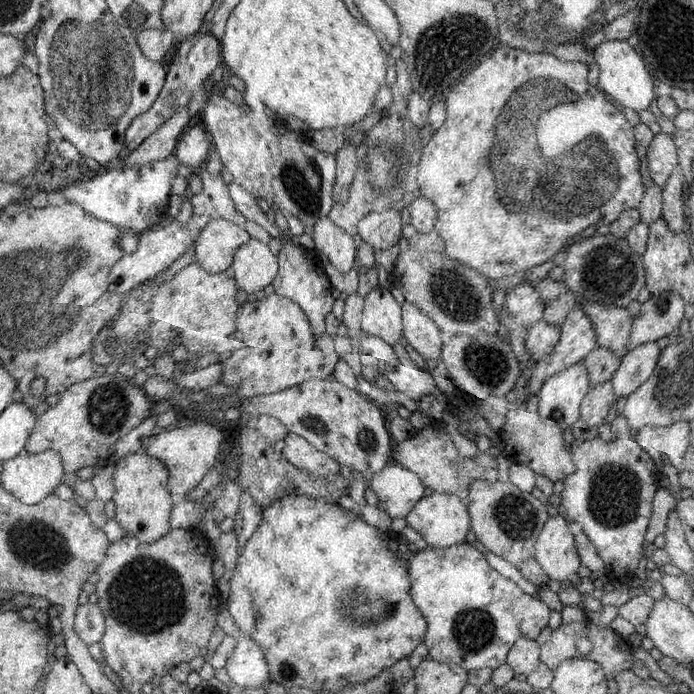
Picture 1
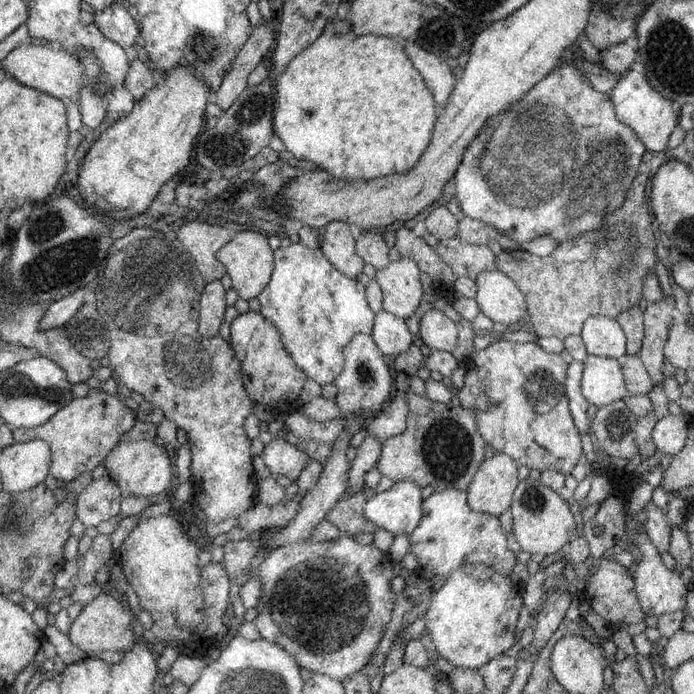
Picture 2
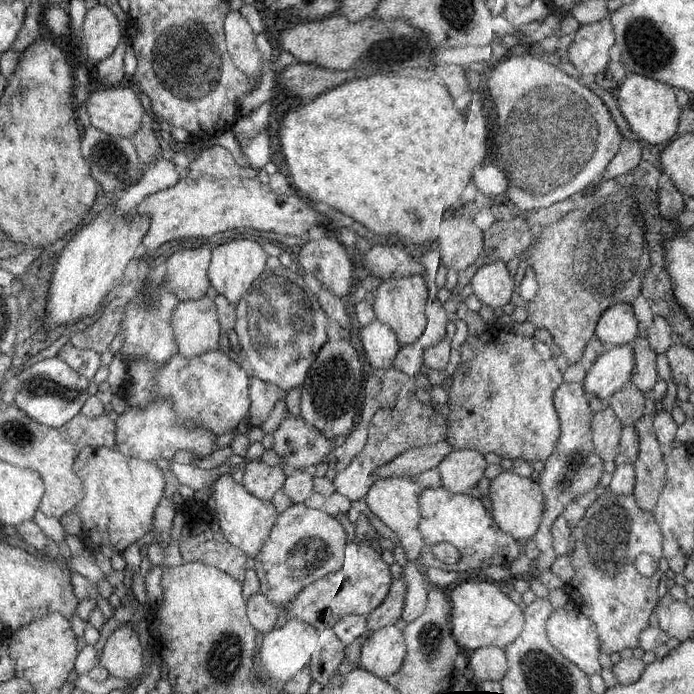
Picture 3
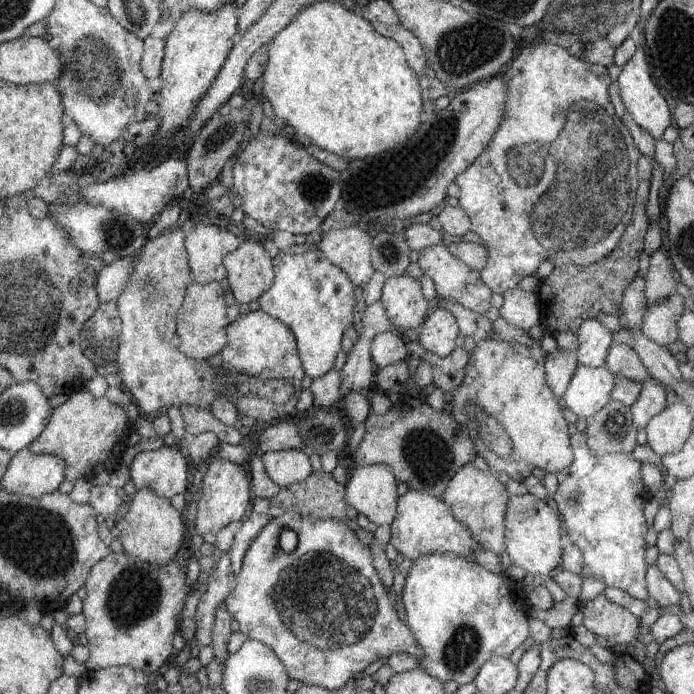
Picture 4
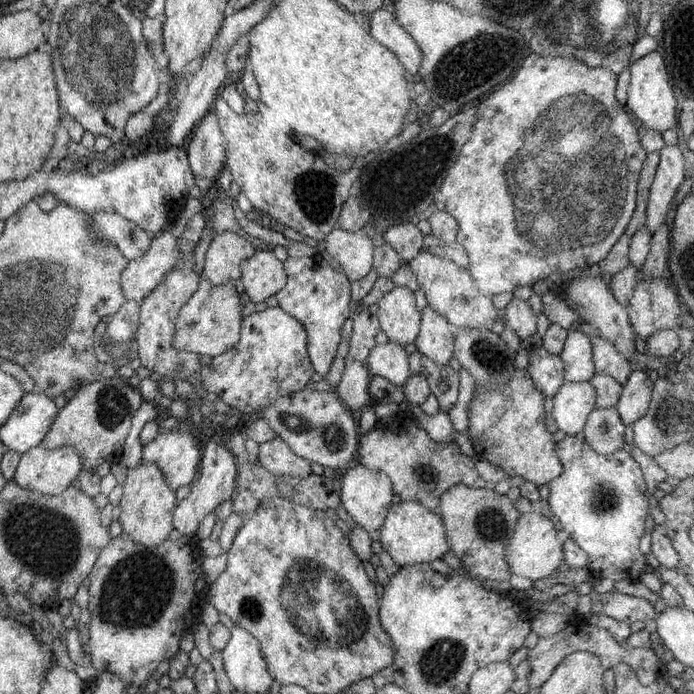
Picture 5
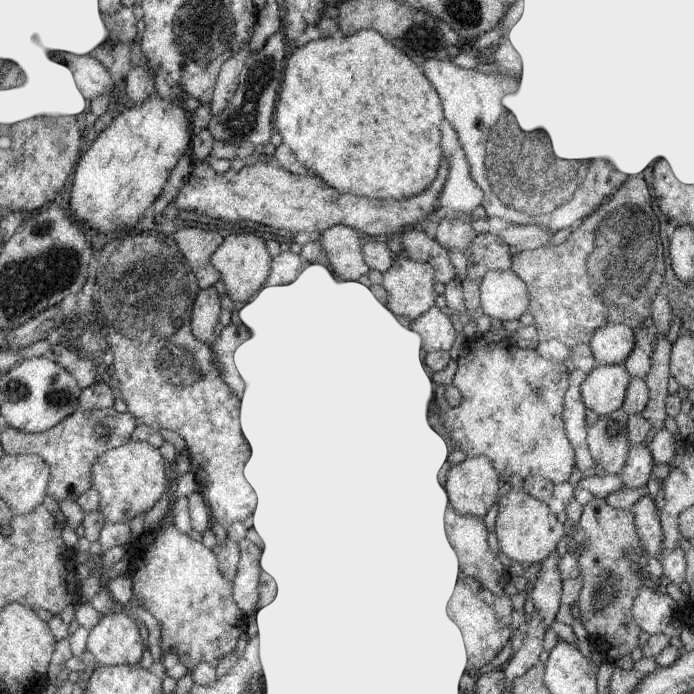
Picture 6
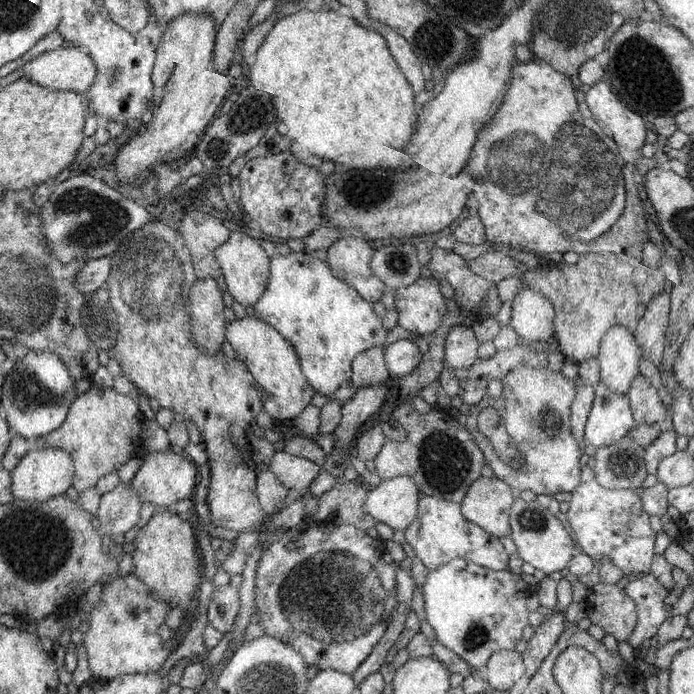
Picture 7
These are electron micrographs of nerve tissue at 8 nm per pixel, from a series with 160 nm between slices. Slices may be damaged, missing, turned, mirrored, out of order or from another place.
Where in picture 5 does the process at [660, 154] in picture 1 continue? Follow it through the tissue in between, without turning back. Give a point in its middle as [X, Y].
[671, 174]

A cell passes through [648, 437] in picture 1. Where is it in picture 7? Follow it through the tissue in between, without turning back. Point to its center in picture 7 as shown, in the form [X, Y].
[692, 498]

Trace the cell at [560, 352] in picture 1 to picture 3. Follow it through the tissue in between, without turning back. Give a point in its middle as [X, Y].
[618, 326]

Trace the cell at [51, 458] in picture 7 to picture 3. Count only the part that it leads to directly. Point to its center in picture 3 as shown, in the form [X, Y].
[11, 494]

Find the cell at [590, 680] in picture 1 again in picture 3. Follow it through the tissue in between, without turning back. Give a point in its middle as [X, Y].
[574, 635]

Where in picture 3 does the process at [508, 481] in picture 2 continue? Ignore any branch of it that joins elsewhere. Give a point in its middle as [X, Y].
[459, 472]

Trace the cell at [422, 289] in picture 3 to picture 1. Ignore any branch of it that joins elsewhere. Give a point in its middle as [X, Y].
[383, 316]

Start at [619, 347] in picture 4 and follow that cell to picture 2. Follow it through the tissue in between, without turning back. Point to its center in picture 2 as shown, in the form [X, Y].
[639, 381]

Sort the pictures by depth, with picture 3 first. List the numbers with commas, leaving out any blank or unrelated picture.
3, 6, 2, 7, 4, 5, 1

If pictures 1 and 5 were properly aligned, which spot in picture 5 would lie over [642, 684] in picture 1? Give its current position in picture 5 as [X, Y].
[639, 676]

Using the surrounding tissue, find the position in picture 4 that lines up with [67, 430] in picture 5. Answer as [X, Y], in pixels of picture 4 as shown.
[57, 435]

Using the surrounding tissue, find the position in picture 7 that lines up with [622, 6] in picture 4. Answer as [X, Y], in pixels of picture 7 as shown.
[591, 27]

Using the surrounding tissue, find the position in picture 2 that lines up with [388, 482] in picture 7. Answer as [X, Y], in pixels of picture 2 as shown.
[391, 479]

